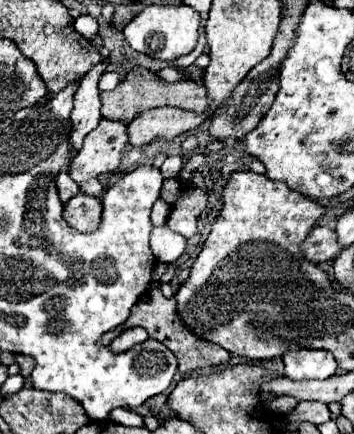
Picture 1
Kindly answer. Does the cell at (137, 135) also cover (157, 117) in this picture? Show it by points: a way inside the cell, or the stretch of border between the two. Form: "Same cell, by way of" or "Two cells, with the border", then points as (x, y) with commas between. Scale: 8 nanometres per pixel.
Same cell, by way of (146, 125)

